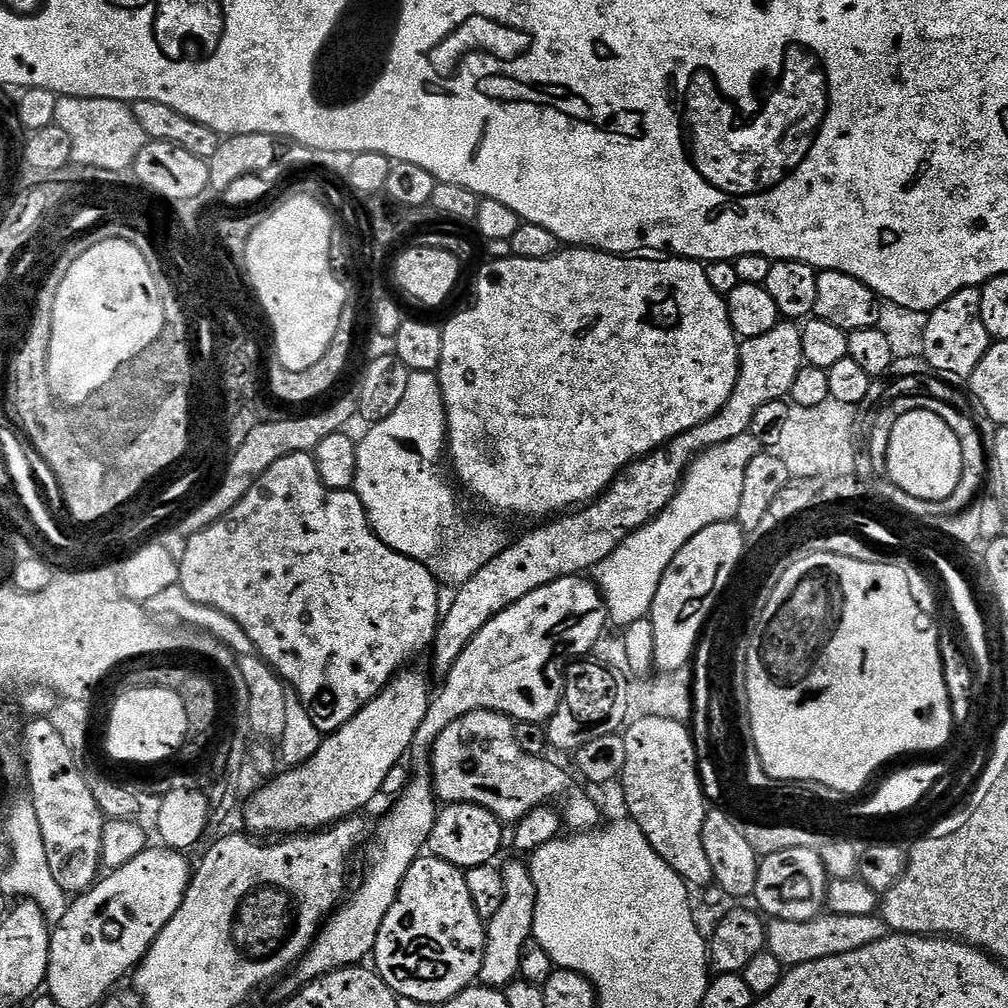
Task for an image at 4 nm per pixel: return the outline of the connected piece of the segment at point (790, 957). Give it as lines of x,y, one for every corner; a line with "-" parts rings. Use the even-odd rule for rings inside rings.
834,913
821,914
810,922
786,922
771,919
766,926
767,951
774,954
786,968
804,965
806,962
820,961
826,957
853,953
874,942
882,941
890,934
890,929
883,917
878,914
871,916
844,916

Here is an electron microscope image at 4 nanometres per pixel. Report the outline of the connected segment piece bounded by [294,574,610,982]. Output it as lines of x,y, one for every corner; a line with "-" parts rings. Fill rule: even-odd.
577,574
558,578
514,602
506,610
502,610
478,634
468,643
466,650
462,652
458,662
443,679
444,689
432,696
432,704
428,707
426,718
422,720
422,726
418,726
418,734
414,738
410,749
412,764
416,767
416,773
408,784
408,789
400,796
400,801
388,812
388,817
380,824
380,829
375,829
376,845
372,848
368,860
372,865
360,884
356,893
353,891
341,903
340,907
328,917
321,927
307,954
294,969
294,976
311,982
325,976
327,972
334,972
339,968
351,968
373,955
376,950
378,930
394,902
398,898
398,890
410,870
414,861
420,859
425,851
430,834
436,825
438,815
438,801
432,786
432,749
436,746
436,739
458,718
462,718
471,712
500,712
503,716
512,717
516,722
534,722
539,724
551,720
558,710
560,699
564,696
564,682
566,669
573,662
579,661
596,643
604,632
604,627
609,627
610,617
608,605
604,603
604,597
600,595
599,588
591,579

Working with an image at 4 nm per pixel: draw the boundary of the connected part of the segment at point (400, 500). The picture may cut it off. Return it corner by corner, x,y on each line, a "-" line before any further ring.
413,372
406,386
406,398
402,398
398,410
394,410
390,418
371,425
367,430
369,432
365,434
364,441
361,439
358,444
354,491
364,503
372,529
383,544
409,556
411,560
428,565
437,581
453,586
465,584
478,570
482,570
482,566
504,551
506,539
494,525
488,524
477,532
468,532
460,517
460,508
456,505
457,489
452,489
440,477
440,455
445,455
448,439
448,416
444,412
440,377
436,372

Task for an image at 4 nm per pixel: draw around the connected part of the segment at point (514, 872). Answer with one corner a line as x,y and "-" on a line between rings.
512,860
501,867
503,874
503,902
498,913
485,927
487,946
484,947
482,970
479,972
479,983
483,987
505,989
519,977
522,966
524,946
531,941
534,907
537,906
537,890
529,865

